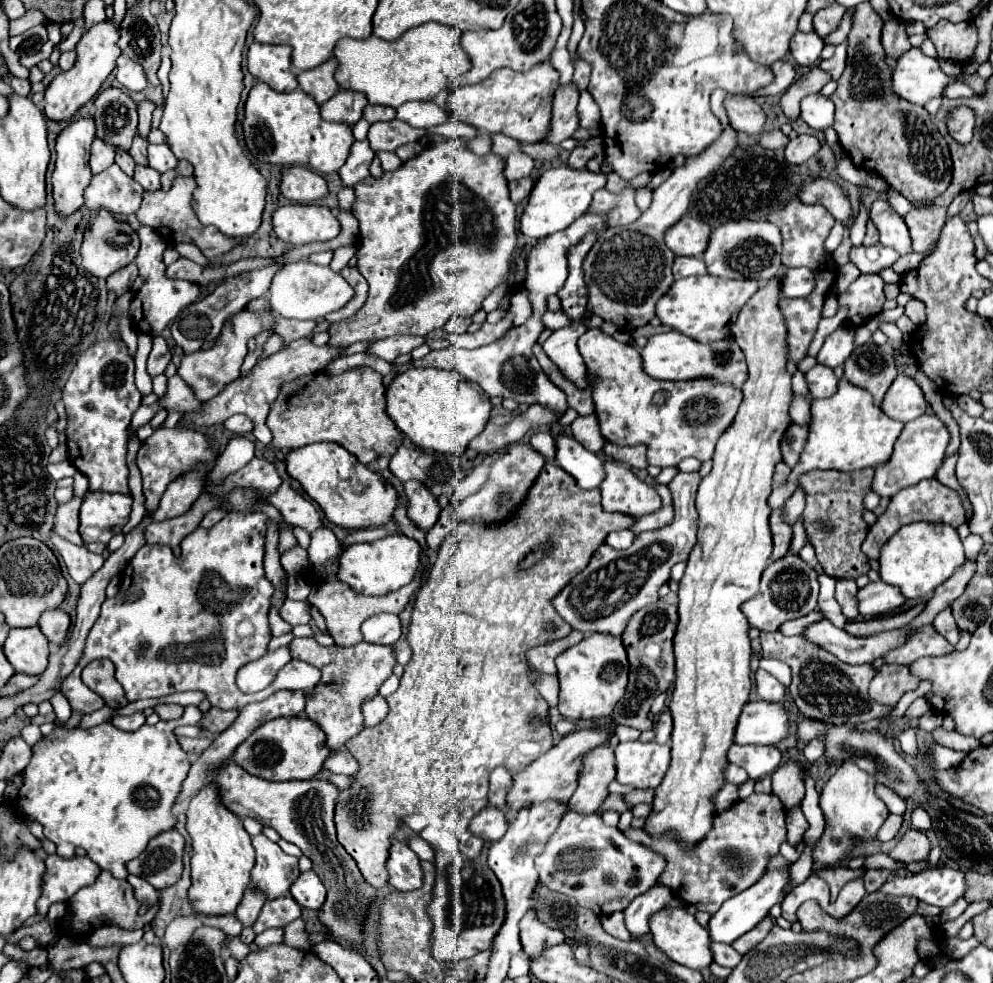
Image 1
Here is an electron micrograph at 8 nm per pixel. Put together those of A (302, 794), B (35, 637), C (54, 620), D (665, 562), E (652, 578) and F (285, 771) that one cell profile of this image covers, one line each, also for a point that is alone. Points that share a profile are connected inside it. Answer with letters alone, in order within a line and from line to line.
A
B
C
D E
F

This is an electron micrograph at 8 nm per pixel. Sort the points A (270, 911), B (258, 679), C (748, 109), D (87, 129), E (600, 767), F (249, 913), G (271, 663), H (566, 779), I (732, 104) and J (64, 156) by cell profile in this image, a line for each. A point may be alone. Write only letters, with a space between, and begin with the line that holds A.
A
B G
C I
D J
E
F
H

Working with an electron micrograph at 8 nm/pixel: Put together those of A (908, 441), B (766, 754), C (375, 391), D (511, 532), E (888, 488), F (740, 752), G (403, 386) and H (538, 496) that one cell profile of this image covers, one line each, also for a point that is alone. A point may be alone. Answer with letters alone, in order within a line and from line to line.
A E
B F
C
D H
G

